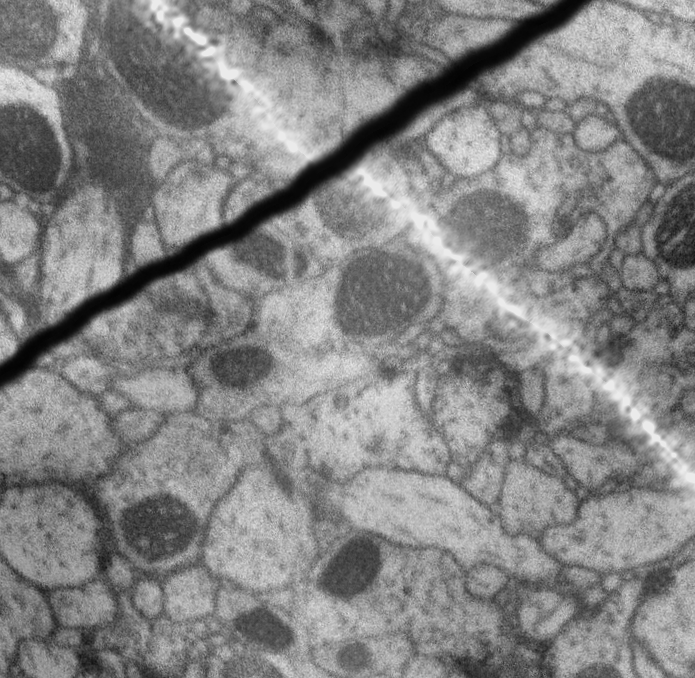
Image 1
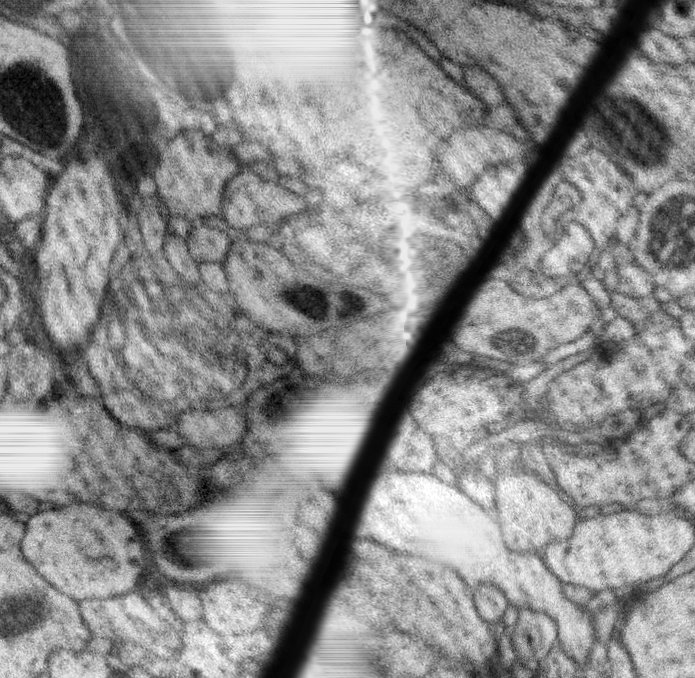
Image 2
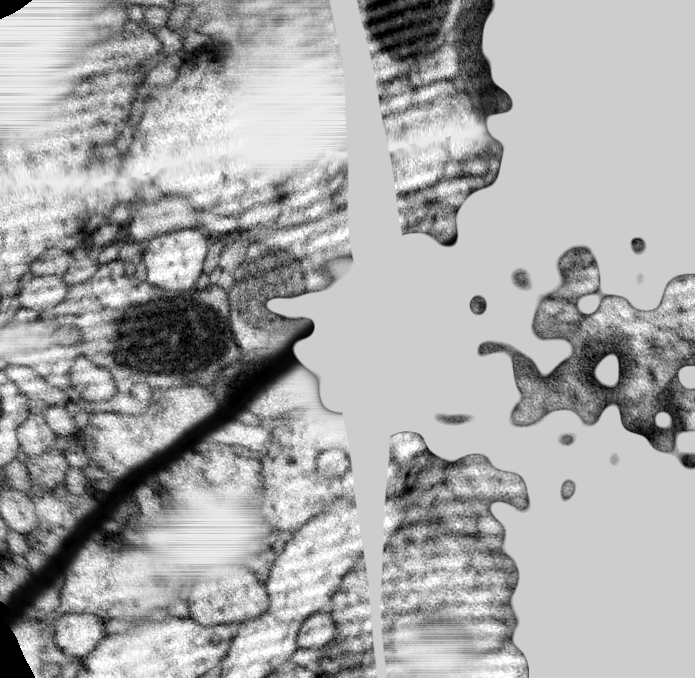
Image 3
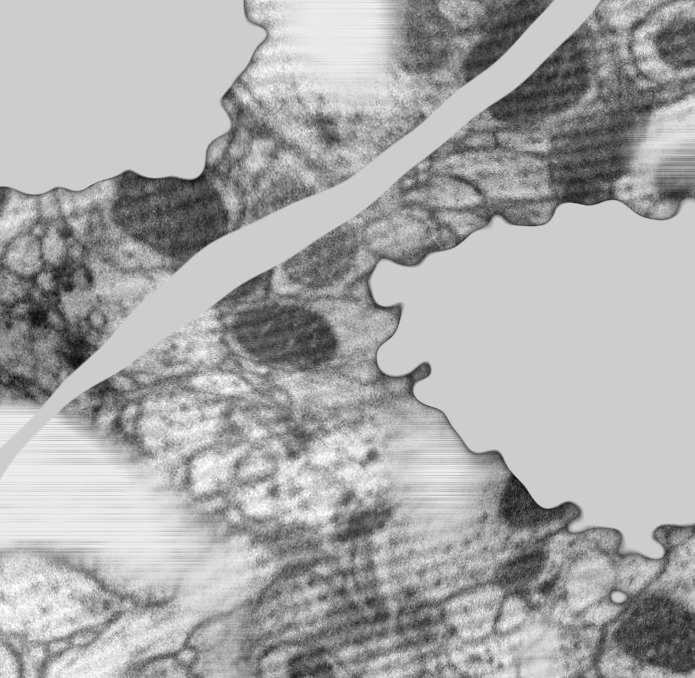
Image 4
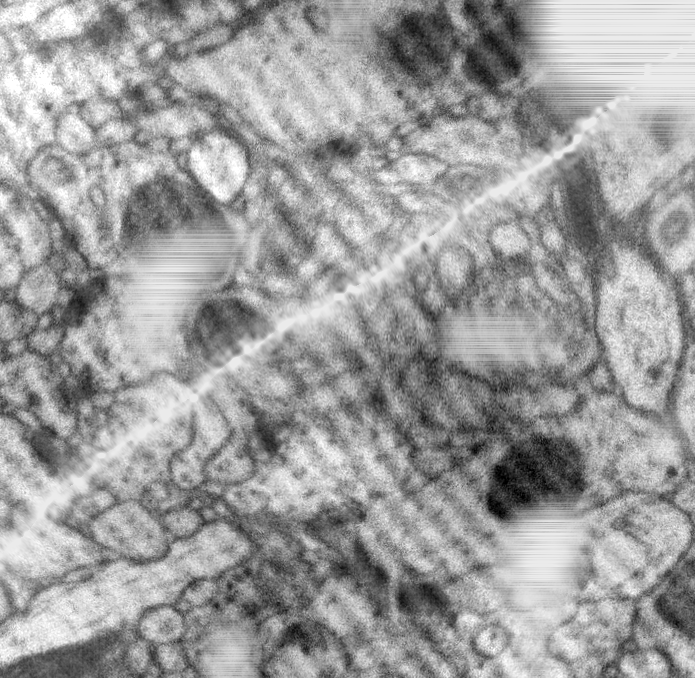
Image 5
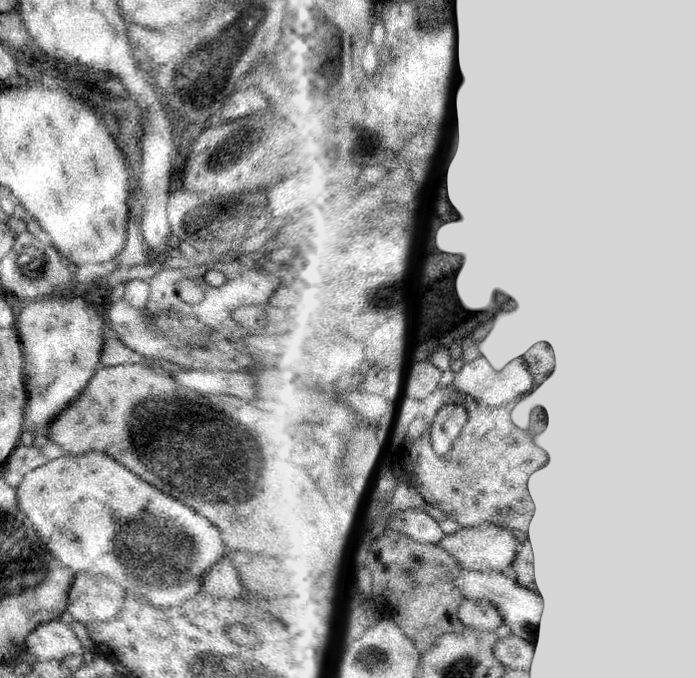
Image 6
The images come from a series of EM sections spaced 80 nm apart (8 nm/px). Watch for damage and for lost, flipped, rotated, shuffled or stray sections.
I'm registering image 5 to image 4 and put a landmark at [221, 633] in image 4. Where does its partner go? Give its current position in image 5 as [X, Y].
[216, 593]

